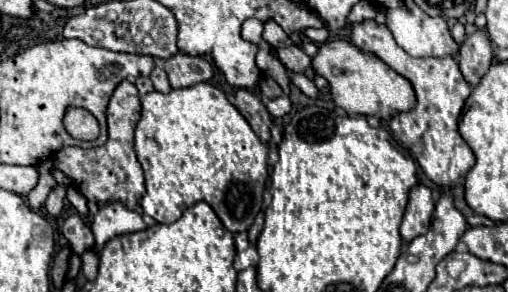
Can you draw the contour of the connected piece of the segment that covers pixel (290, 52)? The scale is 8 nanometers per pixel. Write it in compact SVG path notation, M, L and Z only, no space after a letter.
M296 45L278 49L278 56L281 63L296 73L304 73L310 67L310 57Z

